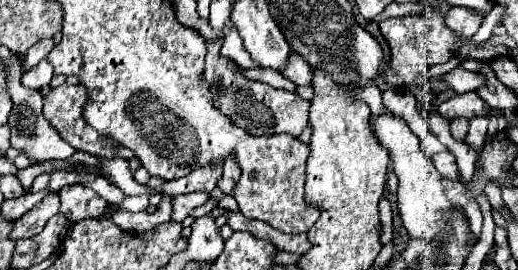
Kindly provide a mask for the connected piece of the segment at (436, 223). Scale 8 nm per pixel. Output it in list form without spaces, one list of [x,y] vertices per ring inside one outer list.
[[[389,109],[383,115],[371,115],[371,129],[373,129],[375,139],[391,155],[393,173],[399,179],[397,201],[399,201],[399,213],[401,213],[405,229],[409,231],[411,237],[431,239],[441,229],[445,229],[445,221],[441,213],[451,209],[451,203],[447,201],[443,187],[441,187],[439,171],[435,169],[433,161],[423,153],[419,137],[407,127],[407,123],[399,115],[393,115]]]

